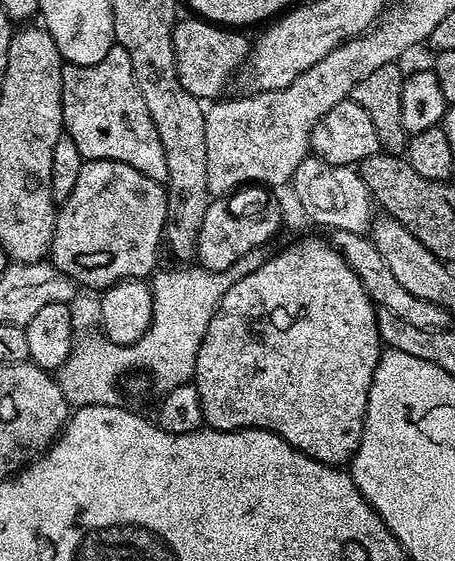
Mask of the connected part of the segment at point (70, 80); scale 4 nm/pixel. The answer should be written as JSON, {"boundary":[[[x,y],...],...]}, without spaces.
{"boundary":[[[113,46],[93,66],[67,64],[63,69],[63,126],[84,161],[116,160],[160,182],[167,179],[165,150],[149,118],[145,98],[133,78],[133,62],[124,48]]]}

